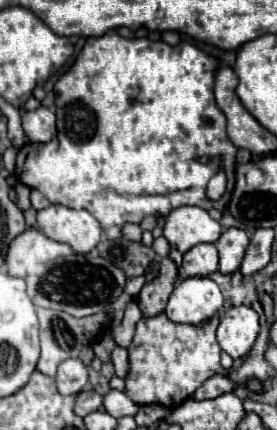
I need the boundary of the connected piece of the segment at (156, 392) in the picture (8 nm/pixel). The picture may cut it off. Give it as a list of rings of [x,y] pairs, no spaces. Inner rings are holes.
[[[165,313],[155,317],[141,317],[135,327],[135,337],[129,345],[129,371],[125,377],[125,395],[137,405],[163,405],[167,409],[179,407],[195,389],[213,375],[227,375],[219,363],[221,347],[215,339],[219,317],[211,317],[199,325],[179,325],[167,319]]]

